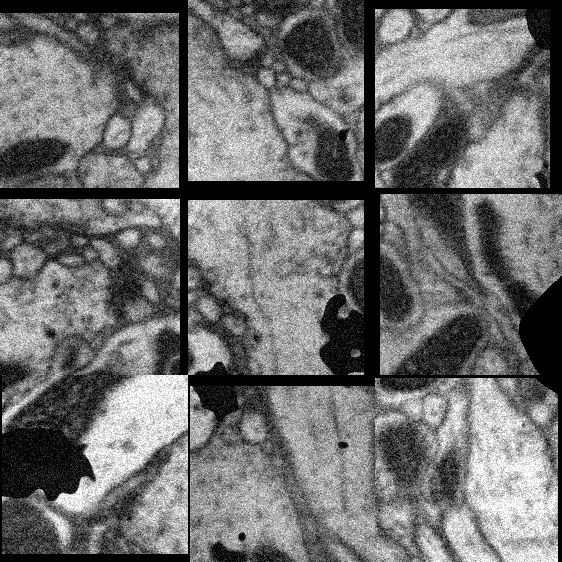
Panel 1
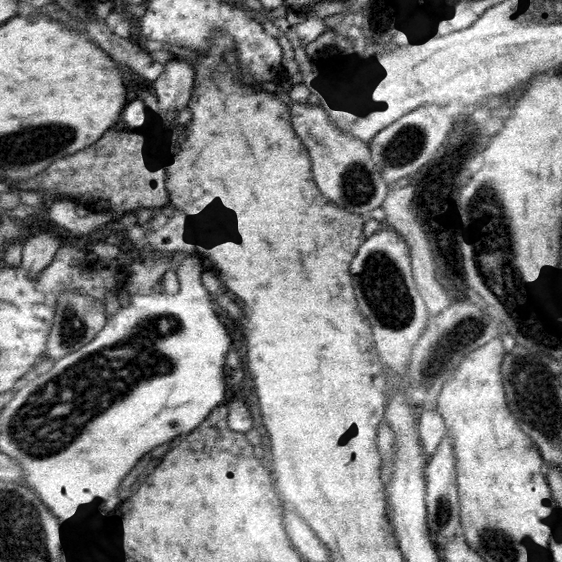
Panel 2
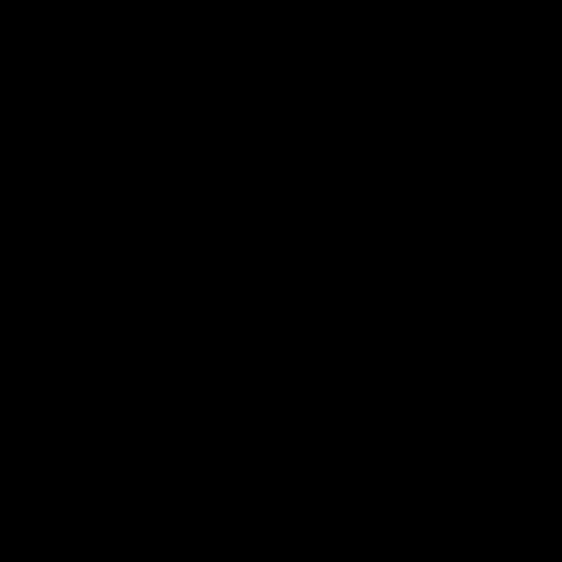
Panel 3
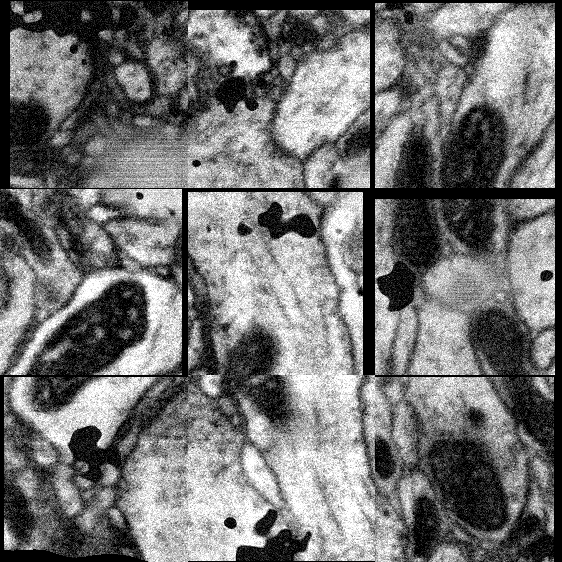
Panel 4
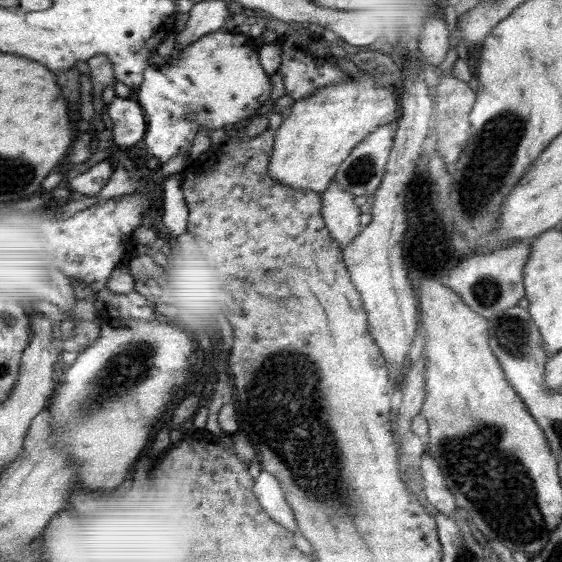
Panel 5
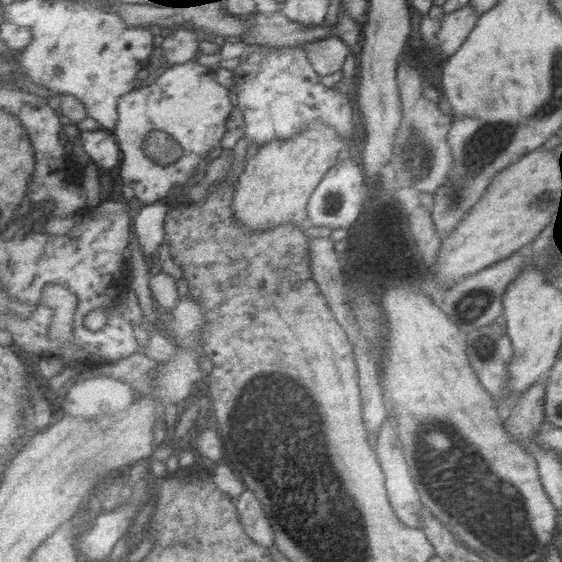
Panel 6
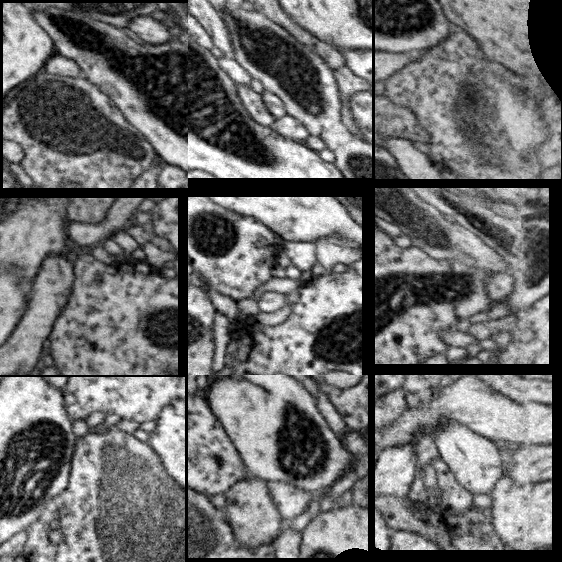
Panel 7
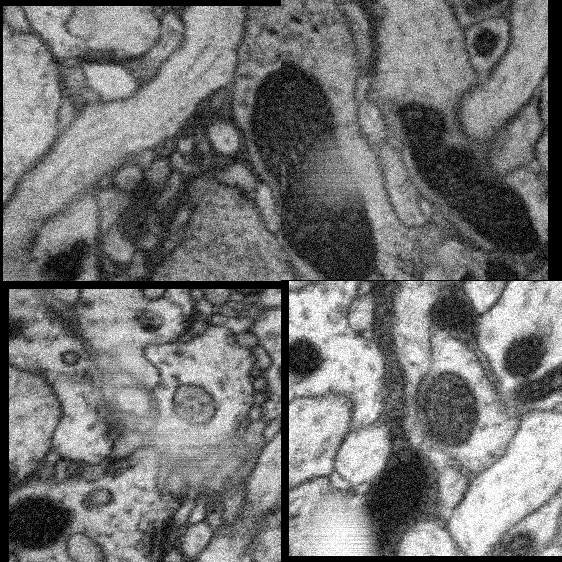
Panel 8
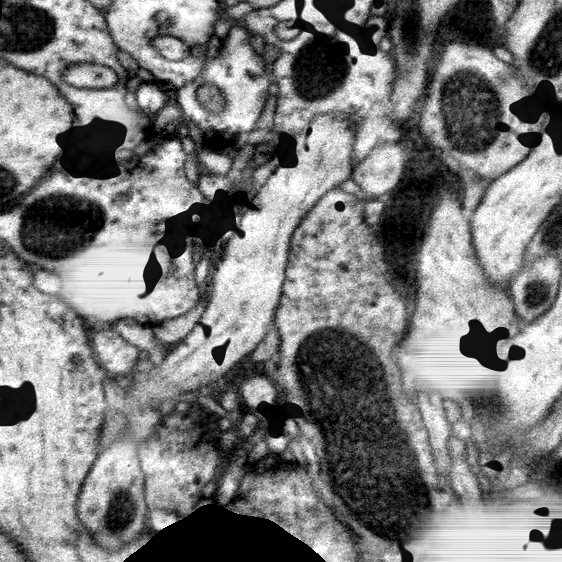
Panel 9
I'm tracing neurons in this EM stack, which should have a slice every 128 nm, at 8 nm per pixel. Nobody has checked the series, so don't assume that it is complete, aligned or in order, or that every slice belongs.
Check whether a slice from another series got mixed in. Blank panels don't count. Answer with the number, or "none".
7

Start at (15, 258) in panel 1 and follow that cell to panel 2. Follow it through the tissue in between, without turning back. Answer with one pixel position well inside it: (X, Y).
(40, 251)

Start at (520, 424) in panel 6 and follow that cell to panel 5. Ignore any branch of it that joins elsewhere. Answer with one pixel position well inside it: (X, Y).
(559, 366)

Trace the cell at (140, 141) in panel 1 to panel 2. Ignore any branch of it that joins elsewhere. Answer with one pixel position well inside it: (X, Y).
(174, 89)

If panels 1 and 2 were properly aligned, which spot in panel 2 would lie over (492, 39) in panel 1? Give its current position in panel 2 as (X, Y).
(521, 46)

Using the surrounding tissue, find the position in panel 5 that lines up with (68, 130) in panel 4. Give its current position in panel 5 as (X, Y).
(63, 175)

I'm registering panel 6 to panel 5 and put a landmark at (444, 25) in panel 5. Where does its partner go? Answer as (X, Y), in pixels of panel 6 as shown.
(415, 47)

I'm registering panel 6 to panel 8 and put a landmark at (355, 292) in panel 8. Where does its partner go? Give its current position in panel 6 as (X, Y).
(318, 44)

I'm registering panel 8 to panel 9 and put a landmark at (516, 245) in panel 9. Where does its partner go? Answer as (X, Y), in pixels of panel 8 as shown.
(489, 544)

